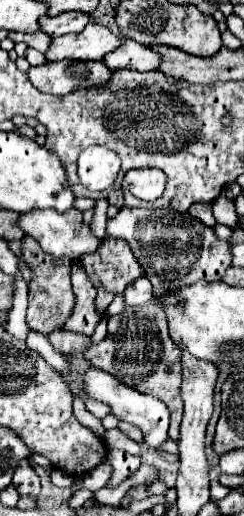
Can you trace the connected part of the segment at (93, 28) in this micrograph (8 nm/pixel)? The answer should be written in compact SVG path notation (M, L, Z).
M87 23L81 33L69 33L53 39L49 45L49 53L45 53L47 61L101 61L107 53L115 51L121 45L121 39L115 37L107 27L97 23Z

